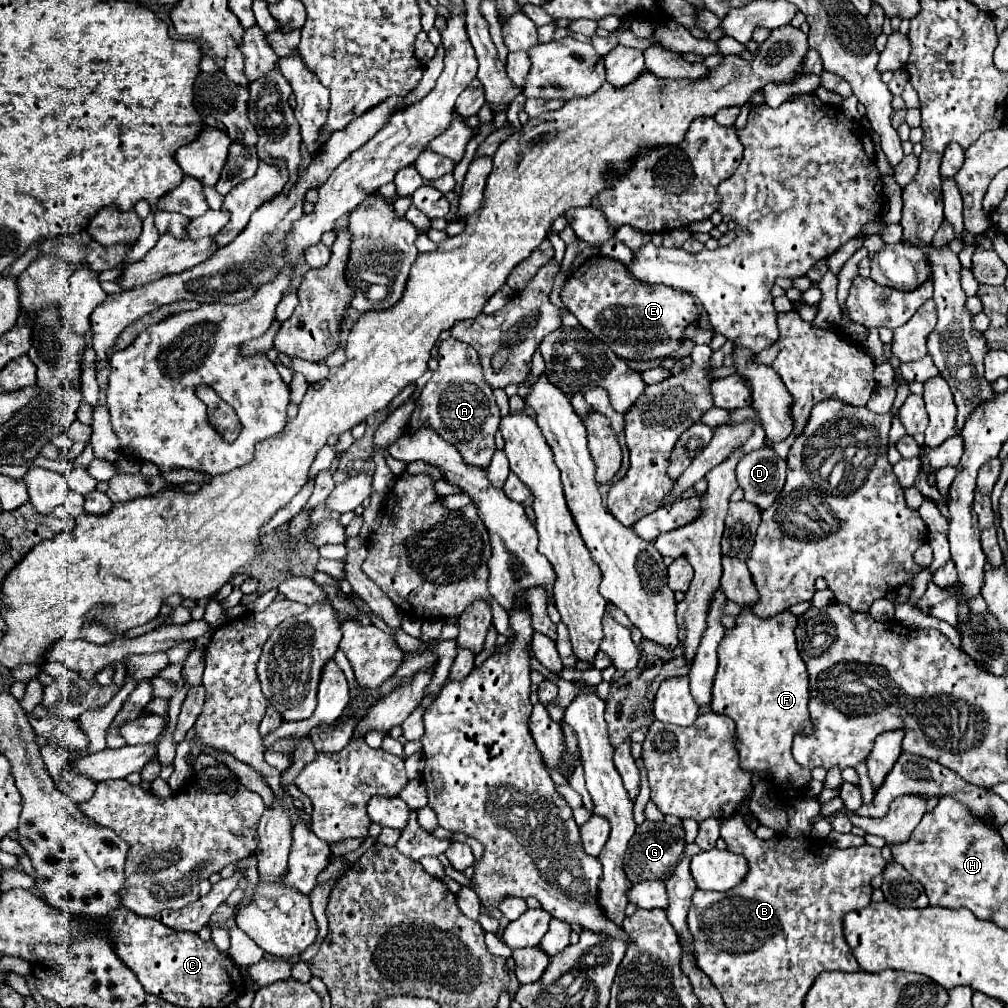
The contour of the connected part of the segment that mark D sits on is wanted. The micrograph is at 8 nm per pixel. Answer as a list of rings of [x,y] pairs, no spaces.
[[[767,444],[745,454],[735,468],[737,484],[743,490],[743,500],[767,510],[783,490],[785,466],[787,462],[775,456],[775,450]]]

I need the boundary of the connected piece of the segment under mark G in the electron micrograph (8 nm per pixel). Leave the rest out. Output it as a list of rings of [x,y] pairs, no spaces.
[[[647,820],[647,832],[633,834],[633,840],[629,842],[629,848],[625,854],[625,874],[633,884],[639,884],[643,880],[659,880],[679,864],[679,860],[683,858],[683,852],[685,852],[683,826],[671,826],[667,822]]]

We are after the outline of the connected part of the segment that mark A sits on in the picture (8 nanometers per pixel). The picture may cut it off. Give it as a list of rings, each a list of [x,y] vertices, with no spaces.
[[[447,338],[439,346],[437,360],[439,360],[439,368],[421,390],[417,408],[413,410],[407,430],[413,432],[415,428],[429,424],[433,430],[439,432],[443,440],[447,440],[461,452],[467,464],[485,470],[491,464],[495,452],[493,438],[495,432],[499,430],[501,418],[499,418],[499,408],[495,404],[493,390],[483,380],[479,354],[469,344],[459,342],[455,338]]]

